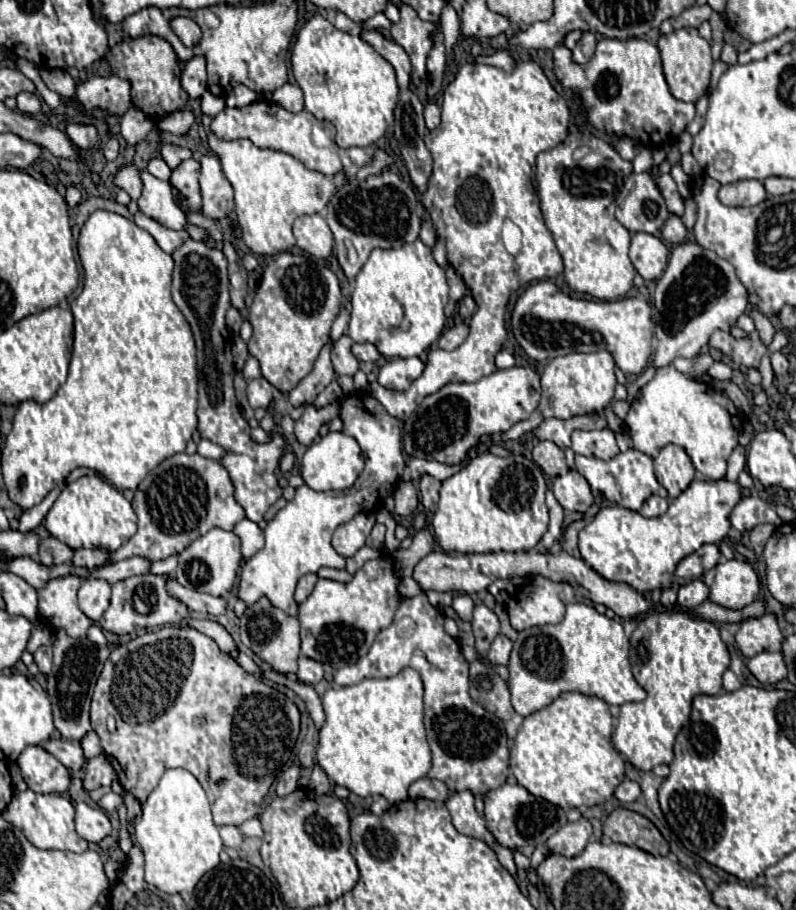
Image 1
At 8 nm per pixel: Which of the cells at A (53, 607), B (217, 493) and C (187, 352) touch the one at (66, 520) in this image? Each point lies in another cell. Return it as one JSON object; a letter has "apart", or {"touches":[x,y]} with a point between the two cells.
{"A":"apart","B":{"touches":[137,525]},"C":{"touches":[116,487]}}

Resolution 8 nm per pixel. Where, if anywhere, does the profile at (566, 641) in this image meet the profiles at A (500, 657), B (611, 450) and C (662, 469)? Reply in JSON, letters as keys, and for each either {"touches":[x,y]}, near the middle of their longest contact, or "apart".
{"A":{"touches":[510,653]},"B":"apart","C":"apart"}

